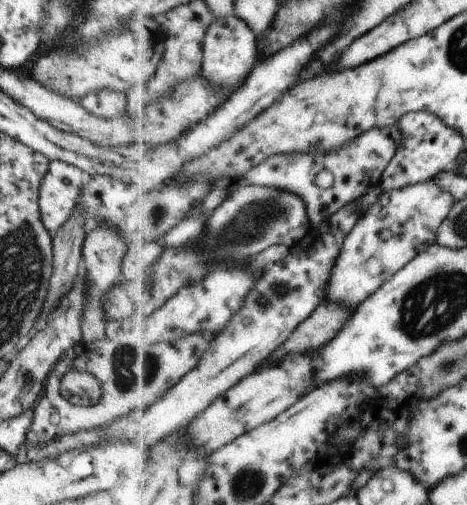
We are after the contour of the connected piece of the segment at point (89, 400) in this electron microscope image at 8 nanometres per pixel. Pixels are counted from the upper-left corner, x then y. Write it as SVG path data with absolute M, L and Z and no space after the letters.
M67 370L58 384L58 393L71 405L89 409L100 398L101 389L98 379L92 374Z

